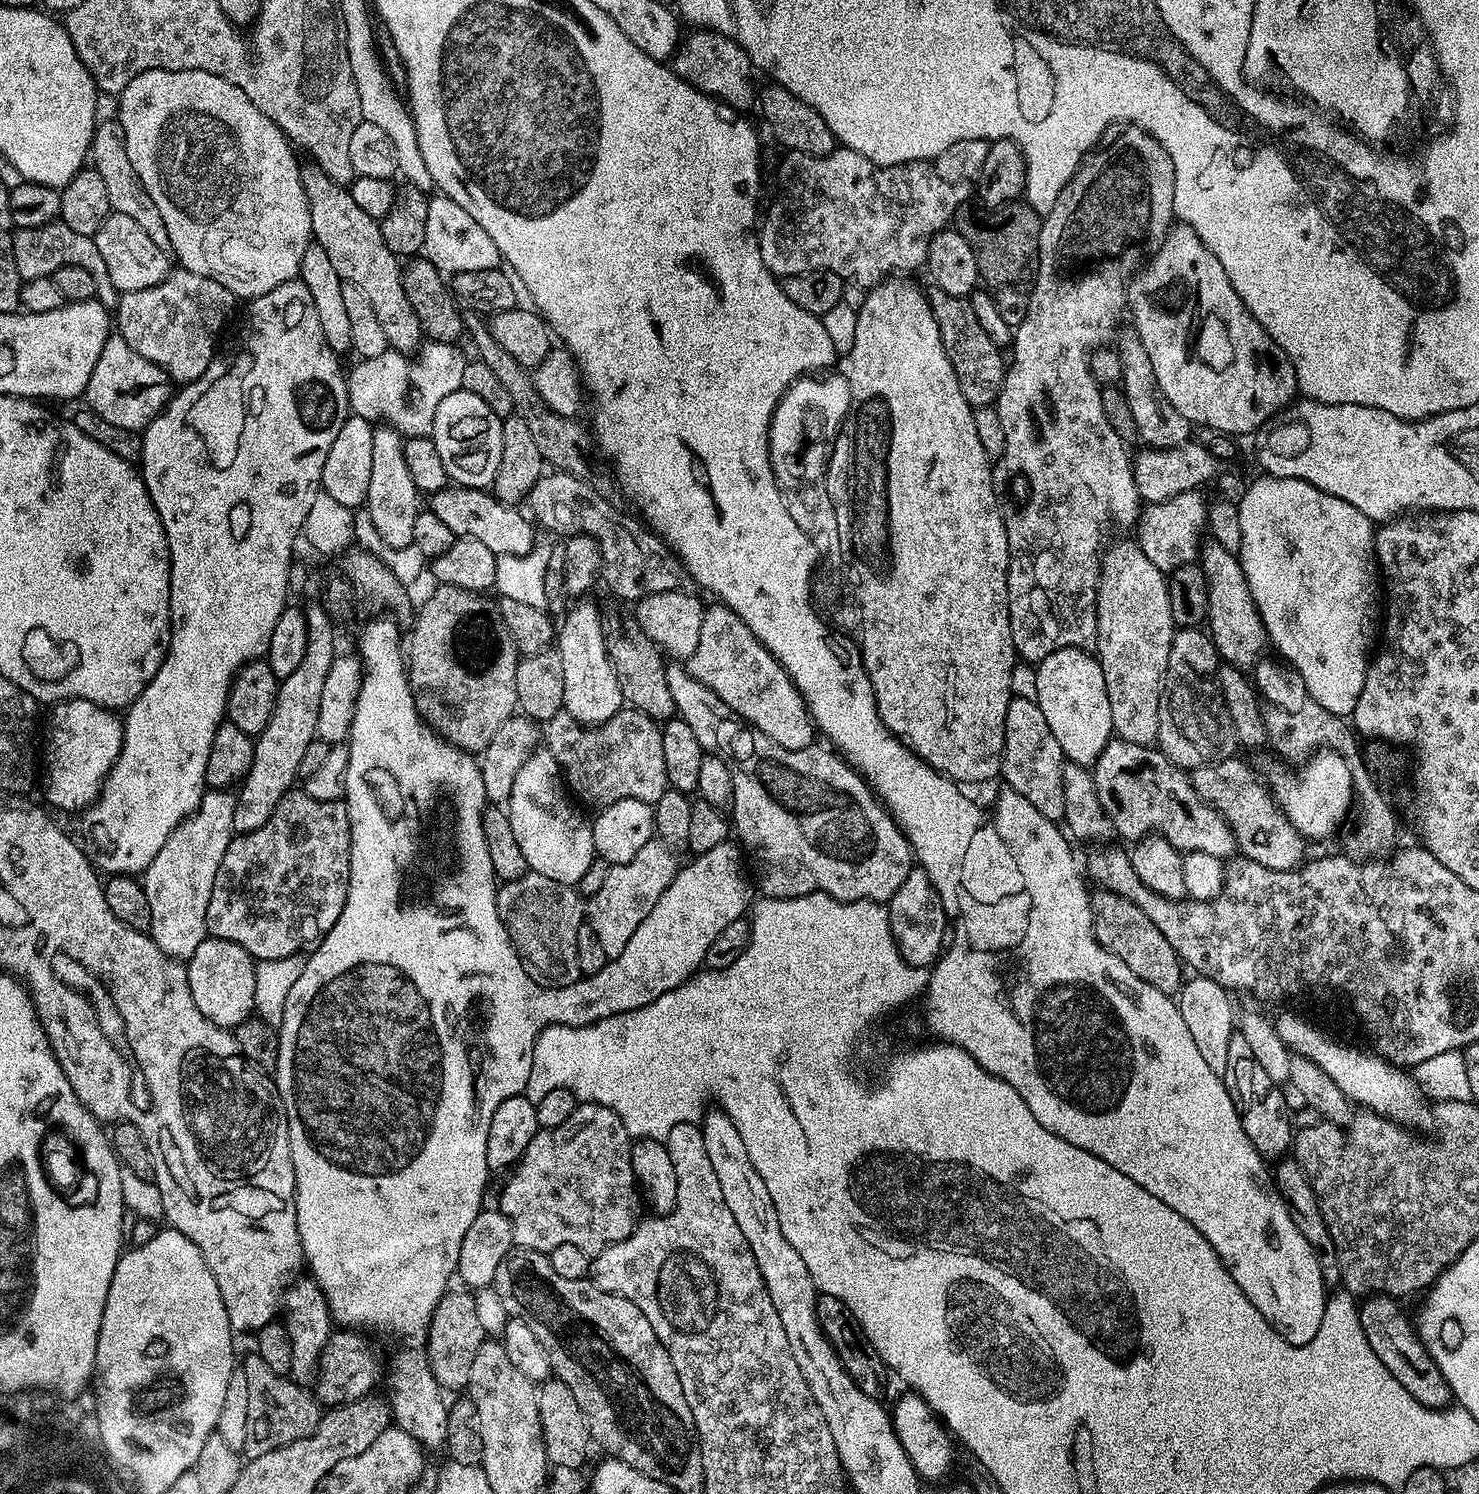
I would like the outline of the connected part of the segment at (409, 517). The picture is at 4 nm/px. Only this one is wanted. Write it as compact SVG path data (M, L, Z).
M391 426L373 427L372 433L374 434L374 455L371 462L366 511L370 514L370 522L374 522L374 530L378 530L387 549L405 548L412 544L414 538L414 518L418 518L422 510L422 504L420 504L422 493L414 486L410 466L406 466L405 437Z

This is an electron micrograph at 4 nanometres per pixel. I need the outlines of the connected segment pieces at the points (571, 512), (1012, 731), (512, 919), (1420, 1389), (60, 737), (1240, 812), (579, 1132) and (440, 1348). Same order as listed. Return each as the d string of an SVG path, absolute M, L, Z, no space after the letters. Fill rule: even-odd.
M559 470L541 476L540 481L528 491L527 498L527 503L532 504L531 515L536 515L561 538L589 536L598 542L600 576L614 595L635 602L655 592L677 591L686 576L676 553L635 515L632 517L619 512L612 502L585 477L571 476L569 472Z
M1020 694L1013 695L1012 701L1006 706L1006 726L1004 727L1004 756L1000 759L1000 770L1003 783L1014 789L1038 814L1042 814L1047 820L1063 821L1066 802L1062 796L1062 772L1061 768L1066 763L1066 757L1062 746L1058 746L1058 738L1050 734L1050 725L1046 723L1046 714L1042 714L1040 707L1036 705L1035 699L1028 700Z
M528 870L524 876L505 880L497 887L496 905L526 974L536 984L565 988L581 979L577 941L578 930L586 920L586 904L573 885Z
M1373 1294L1365 1296L1359 1301L1360 1325L1366 1334L1366 1342L1370 1342L1370 1350L1378 1354L1378 1362L1398 1378L1398 1383L1422 1406L1443 1410L1453 1403L1452 1388L1442 1378L1442 1370L1432 1361L1431 1353L1428 1353L1421 1343L1414 1324L1404 1317L1400 1309L1401 1301L1395 1296L1382 1296Z
M65 700L53 708L56 709L48 720L48 800L56 808L83 810L99 797L104 780L118 758L124 741L124 725L115 711L100 708L89 700Z
M1240 759L1223 760L1191 769L1190 779L1194 790L1204 799L1204 803L1209 804L1228 823L1236 839L1239 855L1243 859L1283 872L1300 867L1306 860L1305 837L1300 835L1300 831L1278 807L1267 783L1261 777L1259 780Z
M577 1103L574 1114L570 1114L562 1126L540 1128L530 1146L526 1146L520 1161L511 1169L512 1177L503 1181L500 1190L498 1210L512 1226L513 1245L546 1254L554 1250L554 1246L567 1242L586 1250L588 1257L594 1258L612 1244L629 1239L635 1228L637 1231L642 1203L641 1190L631 1168L633 1143L626 1126L622 1126L622 1118L601 1104Z
M449 1290L440 1301L435 1304L436 1309L432 1320L428 1323L426 1337L426 1351L428 1365L439 1382L441 1389L449 1393L467 1389L470 1382L470 1369L474 1362L474 1354L478 1354L478 1346L482 1346L486 1333L478 1319L477 1308L474 1307L476 1297L471 1291Z

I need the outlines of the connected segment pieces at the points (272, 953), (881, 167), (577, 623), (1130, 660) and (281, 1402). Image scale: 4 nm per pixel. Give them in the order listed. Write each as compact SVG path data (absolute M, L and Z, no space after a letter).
M303 790L287 792L278 802L278 806L274 806L274 814L270 814L270 818L266 818L266 822L262 826L258 826L258 830L233 835L230 846L222 858L222 866L218 866L218 874L214 878L214 890L210 890L210 906L206 906L208 936L218 940L229 940L238 946L242 946L257 961L295 956L301 951L300 947L303 944L312 946L323 940L325 934L334 926L334 922L338 922L338 918L348 901L351 845L350 814L348 813L347 803L343 799L319 800Z
M843 146L833 148L832 152L825 156L811 156L805 152L788 152L785 157L785 160L780 164L780 188L782 191L788 192L788 209L784 212L784 220L774 221L772 228L764 223L761 223L758 228L762 262L766 262L768 269L777 278L825 268L834 274L838 274L846 282L854 281L855 284L867 290L872 285L880 283L881 280L899 273L901 270L908 270L904 268L916 268L919 264L921 267L928 259L928 247L932 239L943 228L949 227L953 223L956 212L967 201L964 199L971 192L973 195L974 192L971 183L951 184L946 178L942 178L938 174L935 163L927 160L911 160L905 164L875 164L870 162L870 158L866 158L862 154Z
M588 598L577 599L580 601L563 613L564 625L561 628L559 625L554 647L562 658L563 711L571 714L580 724L599 726L625 707L626 703L604 641L602 608L594 601L584 599Z
M1120 540L1109 548L1107 545L1100 562L1100 585L1096 591L1094 652L1102 666L1102 678L1106 678L1113 733L1126 742L1152 746L1157 743L1160 693L1164 691L1164 675L1168 672L1174 625L1165 573L1159 572L1154 562L1150 562L1150 558L1142 554L1139 544L1128 540Z
M249 1354L245 1358L242 1371L246 1374L246 1387L250 1397L243 1450L243 1455L248 1460L270 1454L270 1450L278 1450L282 1446L290 1446L290 1442L298 1442L298 1438L306 1438L318 1430L322 1408L307 1387L297 1384L287 1375L270 1370L270 1366L266 1366L266 1362L262 1362L262 1358L255 1354Z

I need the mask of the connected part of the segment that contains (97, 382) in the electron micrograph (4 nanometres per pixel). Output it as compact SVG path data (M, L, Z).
M112 334L109 335L106 346L102 346L102 354L98 354L98 366L94 366L94 374L90 374L83 399L87 407L106 422L138 430L144 424L144 408L152 404L152 392L164 392L168 384L170 385L170 377L163 368L138 354L123 336Z

